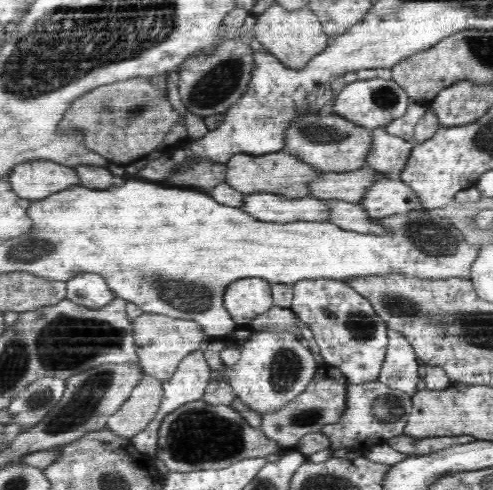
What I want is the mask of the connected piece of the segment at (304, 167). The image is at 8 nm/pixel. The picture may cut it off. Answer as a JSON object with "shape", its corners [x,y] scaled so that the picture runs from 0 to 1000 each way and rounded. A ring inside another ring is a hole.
{"shape":[[[578,306],[538,316],[477,314],[458,341],[458,371],[495,398],[513,392],[548,392],[586,406],[637,404],[627,396],[621,373],[647,361],[651,353]]]}

